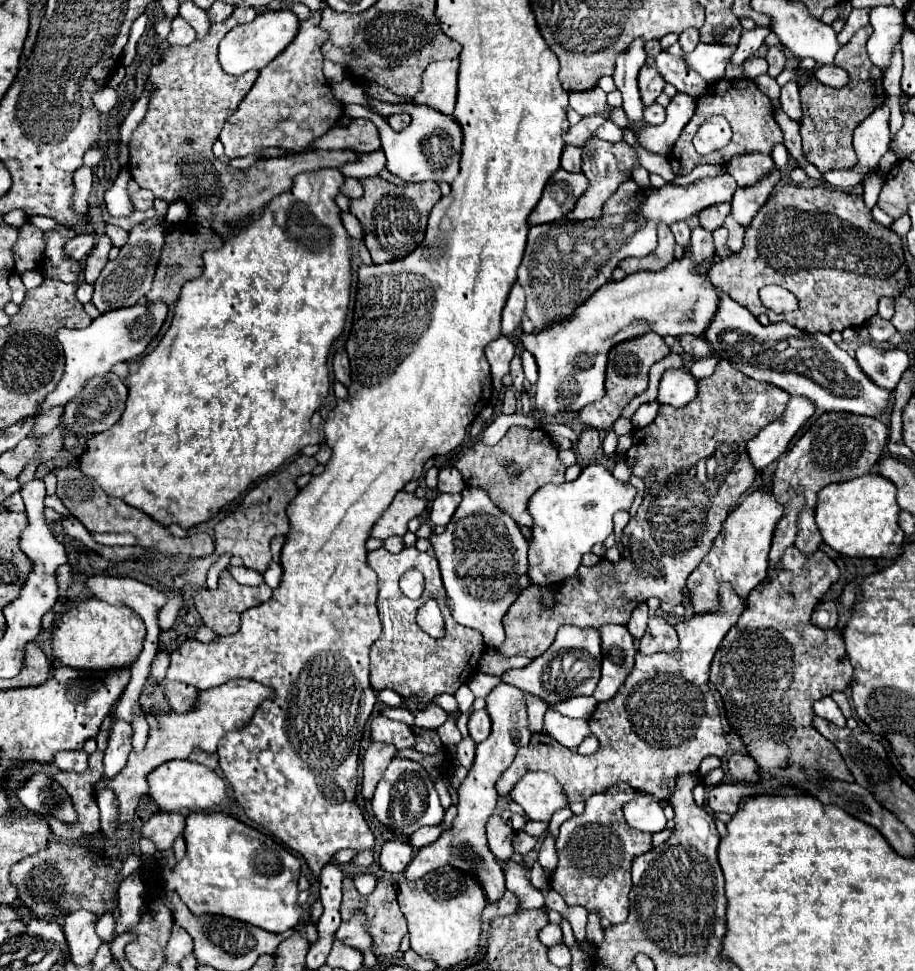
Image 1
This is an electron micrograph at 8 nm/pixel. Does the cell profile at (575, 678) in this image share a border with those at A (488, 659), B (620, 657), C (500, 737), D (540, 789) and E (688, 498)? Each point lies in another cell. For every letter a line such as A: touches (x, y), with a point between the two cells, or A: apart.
A: touches (515, 667)
B: touches (601, 661)
C: touches (513, 685)
D: apart
E: touches (556, 635)

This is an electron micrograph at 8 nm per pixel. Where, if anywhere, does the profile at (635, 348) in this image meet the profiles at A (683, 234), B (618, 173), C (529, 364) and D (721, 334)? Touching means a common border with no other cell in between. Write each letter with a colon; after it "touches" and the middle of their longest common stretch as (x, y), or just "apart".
A: apart
B: apart
C: apart
D: apart

